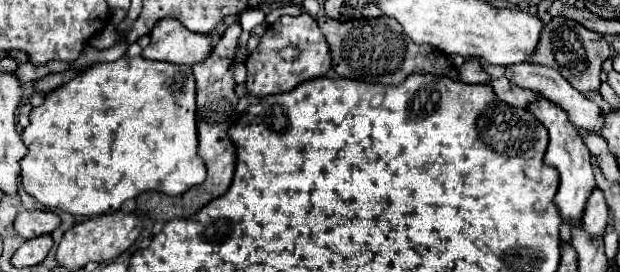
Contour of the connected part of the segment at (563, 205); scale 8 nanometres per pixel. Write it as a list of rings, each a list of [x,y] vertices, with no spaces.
[[[540,98],[534,106],[530,106],[530,112],[546,126],[546,130],[550,134],[550,142],[548,142],[548,148],[546,148],[546,154],[544,154],[544,162],[548,166],[554,166],[560,172],[560,186],[558,186],[558,192],[556,192],[556,198],[554,198],[554,204],[558,206],[560,218],[570,228],[580,226],[586,202],[596,188],[596,180],[594,180],[594,172],[592,172],[592,164],[590,164],[590,152],[584,146],[582,138],[578,136],[578,130],[570,124],[568,114],[562,108],[554,106],[546,98]]]

